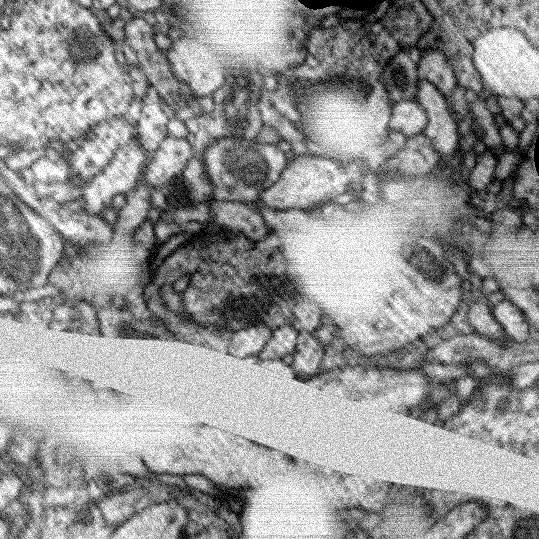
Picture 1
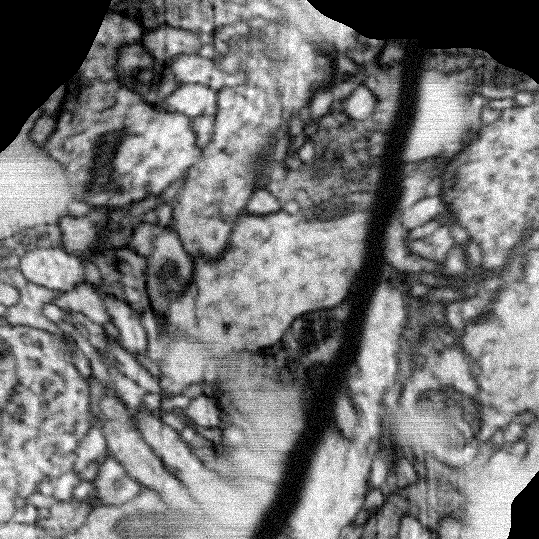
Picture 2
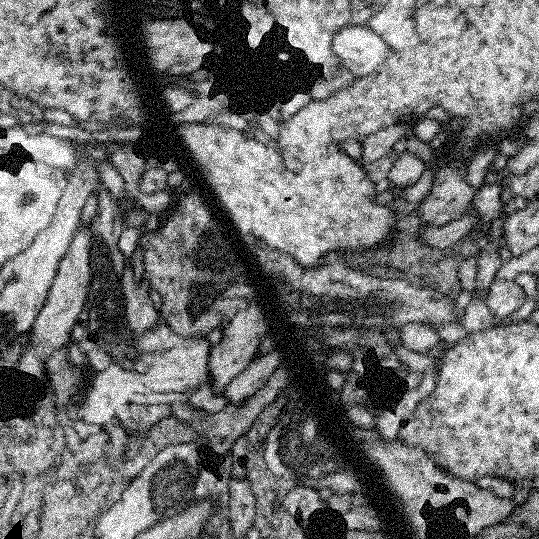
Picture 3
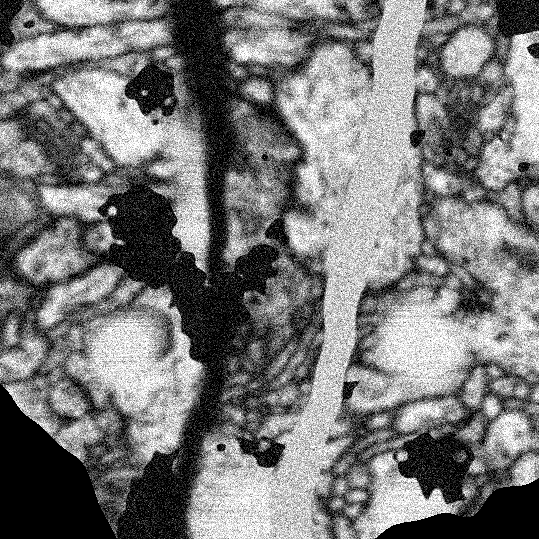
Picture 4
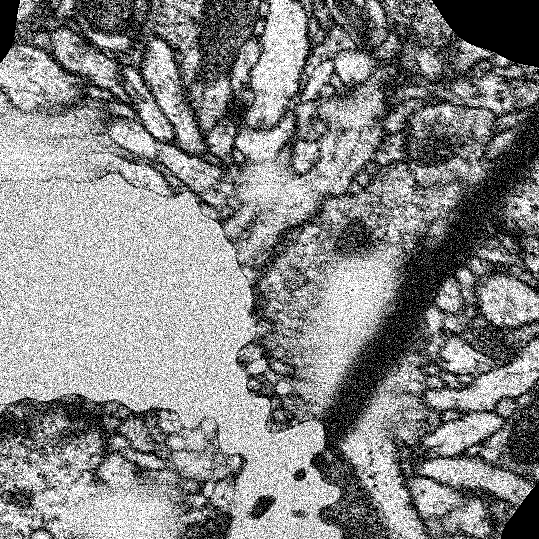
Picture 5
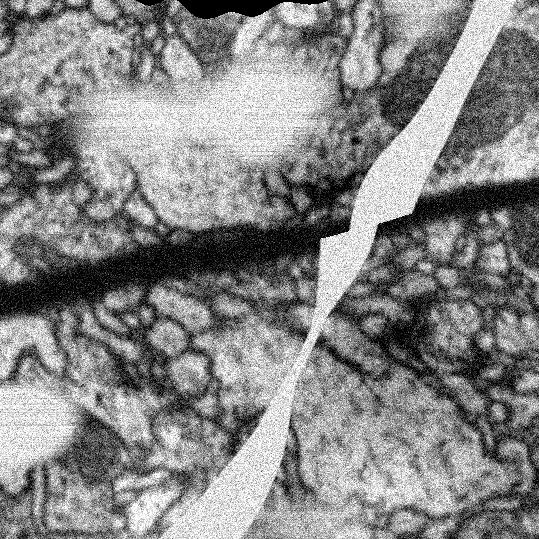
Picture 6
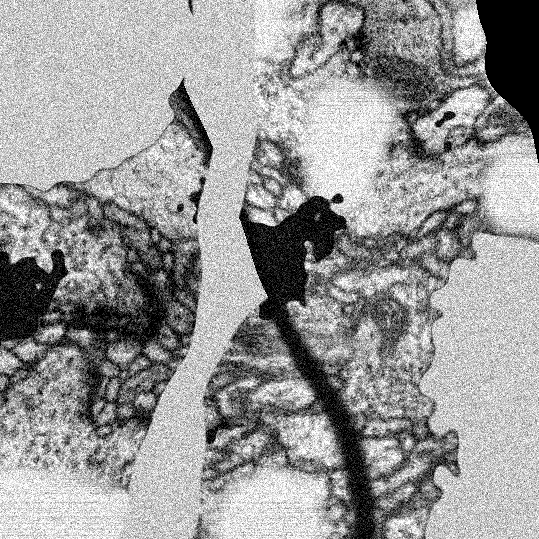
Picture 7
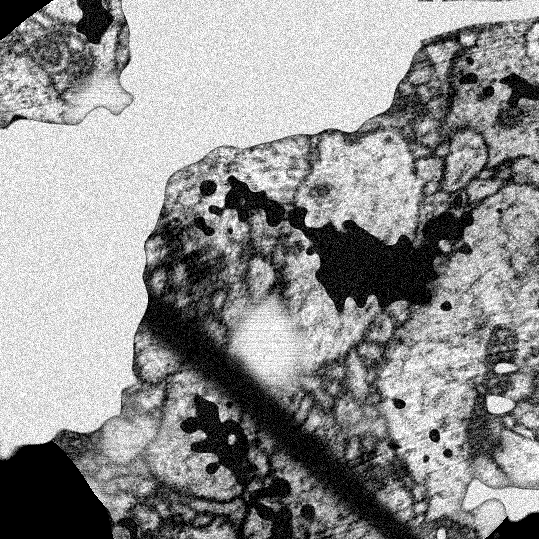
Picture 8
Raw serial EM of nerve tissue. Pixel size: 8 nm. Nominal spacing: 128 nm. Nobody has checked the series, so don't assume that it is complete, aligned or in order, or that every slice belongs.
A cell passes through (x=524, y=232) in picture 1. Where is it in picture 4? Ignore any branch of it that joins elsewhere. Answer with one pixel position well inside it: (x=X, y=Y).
(x=273, y=425)

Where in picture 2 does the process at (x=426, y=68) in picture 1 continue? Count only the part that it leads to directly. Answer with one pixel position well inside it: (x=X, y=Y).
(x=169, y=41)

